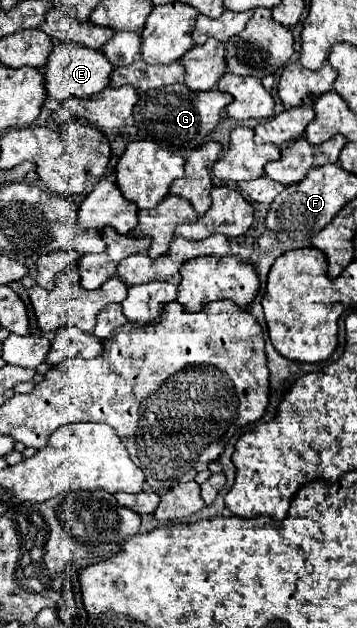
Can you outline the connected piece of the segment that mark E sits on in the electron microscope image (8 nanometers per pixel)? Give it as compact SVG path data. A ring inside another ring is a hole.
M56 43L50 53L50 59L44 67L46 93L50 99L56 99L56 101L64 101L72 95L82 97L82 99L92 97L108 87L112 69L114 69L112 63L108 63L104 53L98 49L90 49L80 43Z

